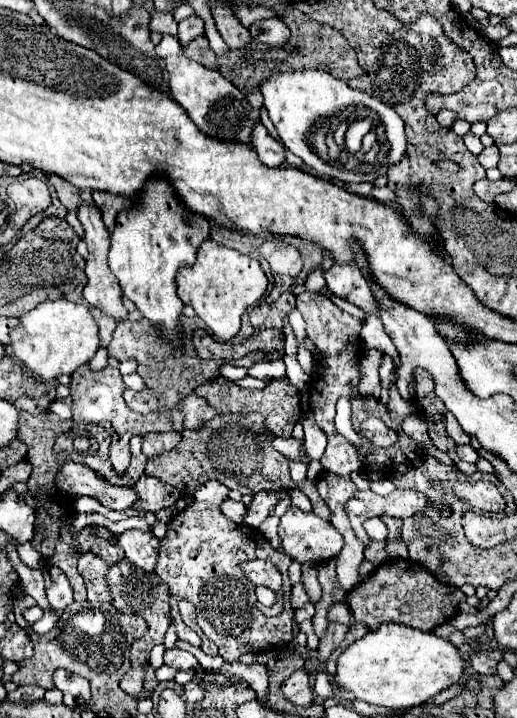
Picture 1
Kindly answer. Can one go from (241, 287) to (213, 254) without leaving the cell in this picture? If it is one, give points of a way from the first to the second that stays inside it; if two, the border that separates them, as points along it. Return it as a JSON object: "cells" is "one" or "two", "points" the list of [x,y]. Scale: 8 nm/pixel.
{"cells":"one","points":[[231,264]]}

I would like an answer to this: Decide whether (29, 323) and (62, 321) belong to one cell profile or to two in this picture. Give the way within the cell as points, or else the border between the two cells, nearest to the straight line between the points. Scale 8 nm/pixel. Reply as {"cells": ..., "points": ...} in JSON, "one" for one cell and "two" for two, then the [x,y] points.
{"cells":"one","points":[[45,320]]}

